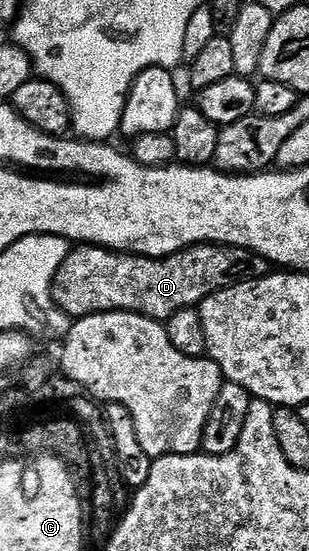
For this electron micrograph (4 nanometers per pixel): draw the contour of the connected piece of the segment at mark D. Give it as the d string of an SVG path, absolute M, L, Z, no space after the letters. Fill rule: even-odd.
M79 244L68 253L61 264L57 276L51 285L51 298L56 306L74 320L90 314L104 314L114 310L129 310L132 314L143 314L146 318L168 320L183 309L198 307L203 299L226 286L250 279L252 276L263 278L269 273L266 258L256 256L246 246L221 246L218 244L200 244L179 250L168 258L144 258L142 254L109 250L105 246Z

